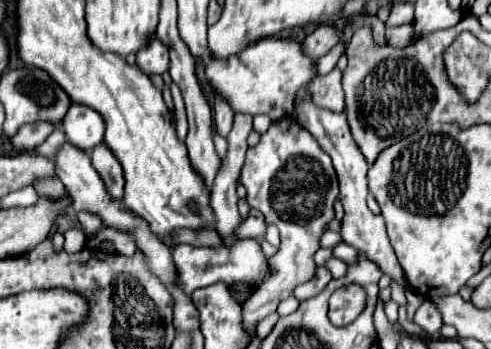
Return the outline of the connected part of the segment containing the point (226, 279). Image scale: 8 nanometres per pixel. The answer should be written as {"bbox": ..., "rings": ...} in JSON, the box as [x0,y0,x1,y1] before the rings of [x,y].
{"bbox":[172,239,270,295],"rings":[[[240,239],[232,247],[224,247],[224,245],[220,245],[220,247],[192,247],[192,245],[180,243],[174,247],[172,255],[174,255],[176,269],[178,269],[178,281],[180,281],[186,295],[192,295],[194,289],[212,285],[216,281],[222,281],[226,285],[242,283],[242,285],[256,289],[270,275],[270,263],[268,263],[268,257],[264,255],[258,239]]]}

